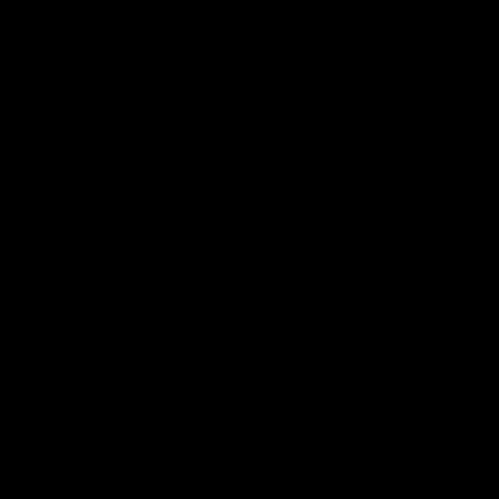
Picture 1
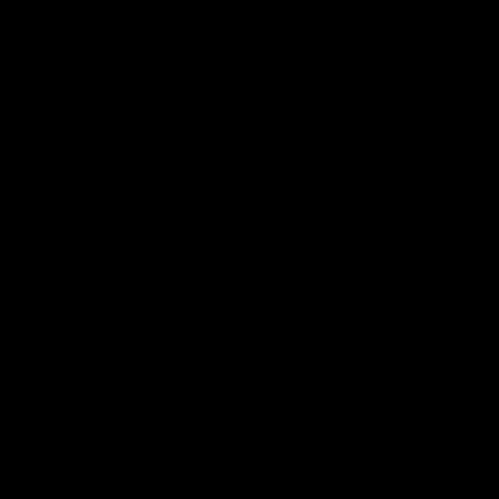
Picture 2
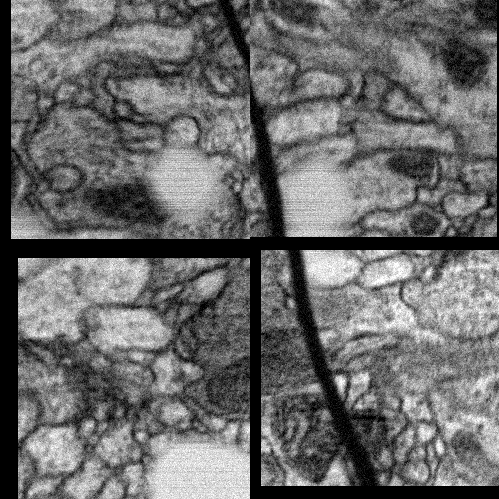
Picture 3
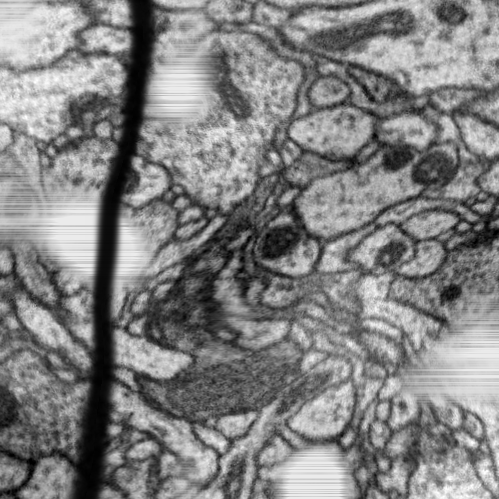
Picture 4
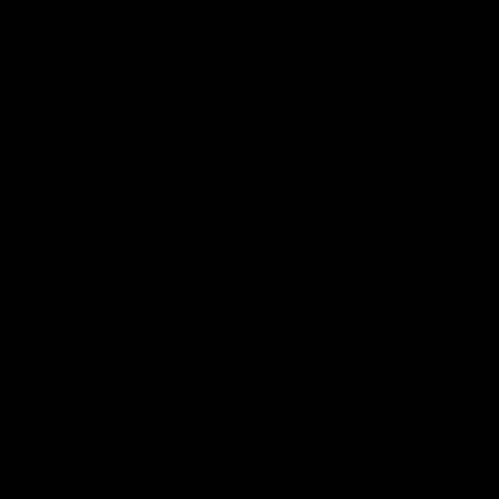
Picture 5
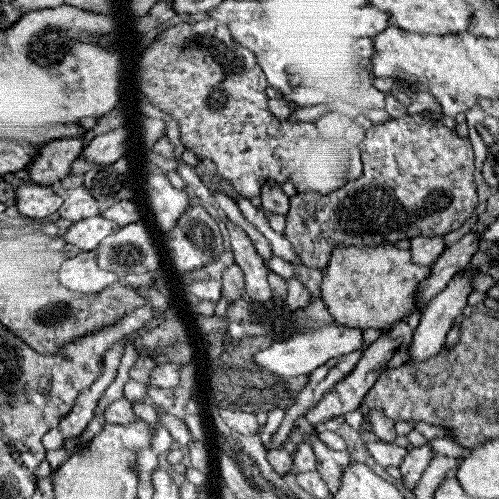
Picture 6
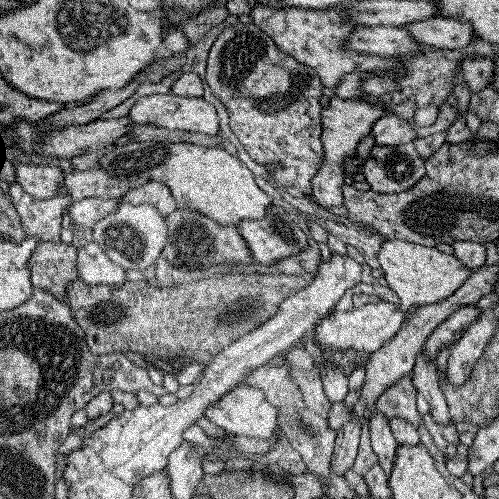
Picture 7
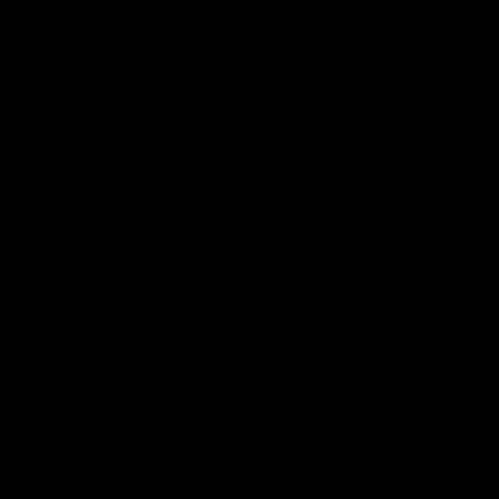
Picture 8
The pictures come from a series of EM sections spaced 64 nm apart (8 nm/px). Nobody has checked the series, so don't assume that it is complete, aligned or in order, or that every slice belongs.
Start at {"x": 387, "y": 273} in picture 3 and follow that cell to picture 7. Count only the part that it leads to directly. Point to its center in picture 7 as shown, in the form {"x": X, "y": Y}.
{"x": 92, "y": 265}

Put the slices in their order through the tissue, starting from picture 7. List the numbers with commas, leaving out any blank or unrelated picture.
7, 6, 4, 3

